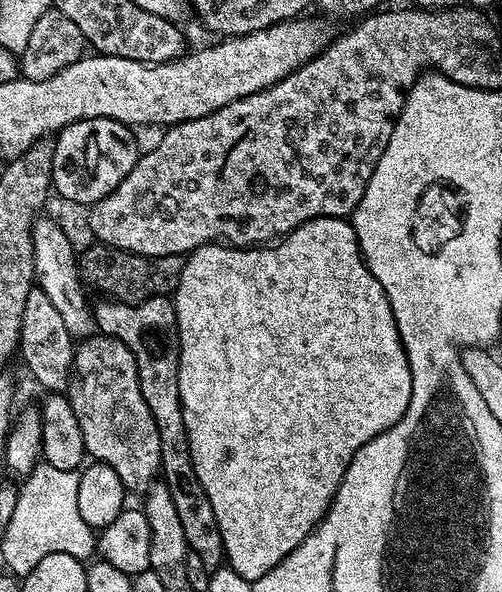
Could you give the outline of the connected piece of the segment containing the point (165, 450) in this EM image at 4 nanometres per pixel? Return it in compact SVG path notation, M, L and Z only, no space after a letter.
M162 295L152 297L149 301L141 301L138 305L129 305L125 301L101 299L101 302L93 305L93 317L97 321L98 330L104 336L122 341L133 353L143 399L147 407L151 407L155 427L159 431L163 484L171 491L175 512L178 513L179 523L183 526L183 535L187 535L189 551L199 555L203 567L214 571L225 561L225 548L219 523L215 523L215 511L211 511L211 499L207 499L207 491L203 491L203 483L199 483L195 467L191 463L191 447L179 399L181 344L172 300Z

